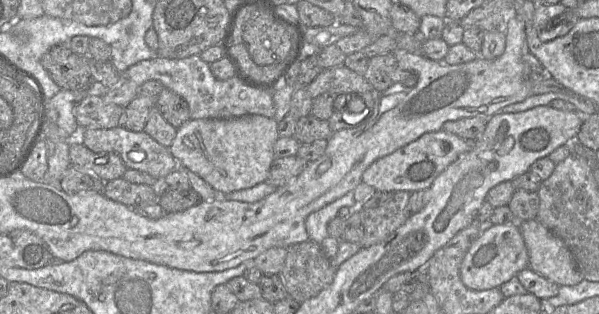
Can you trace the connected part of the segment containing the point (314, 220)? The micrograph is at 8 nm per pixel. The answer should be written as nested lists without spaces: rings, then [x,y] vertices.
[[[349,192],[323,208],[311,213],[305,221],[309,240],[320,244],[323,239],[328,237],[328,224],[338,216],[339,210],[342,207],[360,209],[354,199],[353,193]]]

